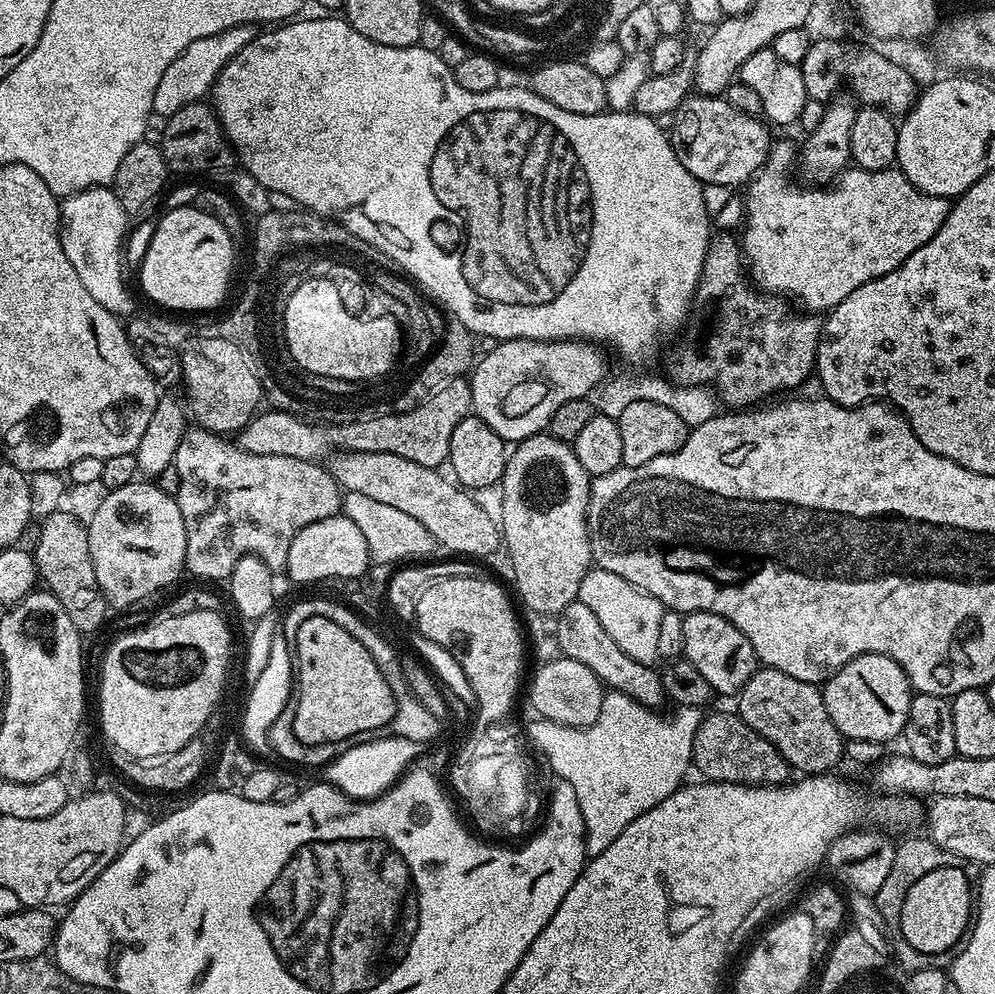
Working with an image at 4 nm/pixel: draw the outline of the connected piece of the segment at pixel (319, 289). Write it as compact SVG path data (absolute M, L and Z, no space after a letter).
M318 277L304 281L286 302L285 342L295 362L307 372L325 375L326 378L372 382L375 376L384 376L391 370L396 352L398 356L402 348L402 328L388 316L376 316L373 320L363 320L364 318L363 315L346 310L336 289L335 279Z

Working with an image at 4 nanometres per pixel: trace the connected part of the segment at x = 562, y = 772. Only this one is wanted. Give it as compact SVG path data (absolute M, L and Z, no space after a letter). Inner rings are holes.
M609 691L602 702L602 714L598 714L598 722L588 728L567 728L543 718L532 718L528 724L528 736L540 747L548 764L560 775L565 784L574 786L574 794L578 798L578 806L582 810L584 823L584 841L588 847L589 857L602 854L634 818L646 814L662 798L674 794L676 789L685 783L688 770L693 767L692 747L695 731L702 719L701 709L675 709L672 717L659 716L654 708L647 708L621 692Z

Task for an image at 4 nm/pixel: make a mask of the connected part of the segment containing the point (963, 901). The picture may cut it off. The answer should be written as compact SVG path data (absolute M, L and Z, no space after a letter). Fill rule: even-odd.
M949 866L930 870L930 874L918 878L905 894L904 901L898 906L900 929L914 950L920 950L922 954L944 951L969 931L974 916L974 888L968 885L968 876L962 869Z

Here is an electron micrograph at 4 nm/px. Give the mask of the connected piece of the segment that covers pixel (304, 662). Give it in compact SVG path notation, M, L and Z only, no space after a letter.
M321 616L306 618L306 622L302 622L296 631L294 664L294 680L298 685L298 691L294 696L292 729L302 742L346 742L354 734L372 734L375 733L375 728L387 729L393 714L396 713L396 699L392 697L390 686L378 670L374 658L370 658L370 650L366 650L366 646L362 646L362 642L354 638L354 634L342 630L338 622L330 622L330 618Z

